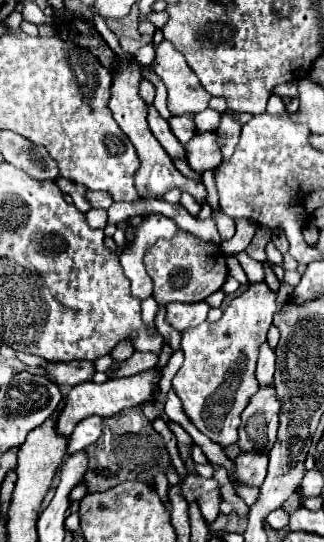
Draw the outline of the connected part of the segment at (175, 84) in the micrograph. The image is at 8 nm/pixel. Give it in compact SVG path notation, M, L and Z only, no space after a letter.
M163 39L157 45L153 71L167 87L167 107L171 115L199 113L207 109L211 95L199 85L199 79L187 65L183 53L179 53L171 41Z

